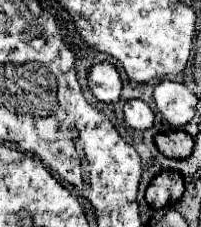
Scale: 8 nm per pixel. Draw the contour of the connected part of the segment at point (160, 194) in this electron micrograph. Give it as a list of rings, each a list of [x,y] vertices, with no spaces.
[[[164,171],[152,179],[146,189],[146,201],[154,209],[166,209],[176,203],[184,193],[184,179],[176,171]]]

